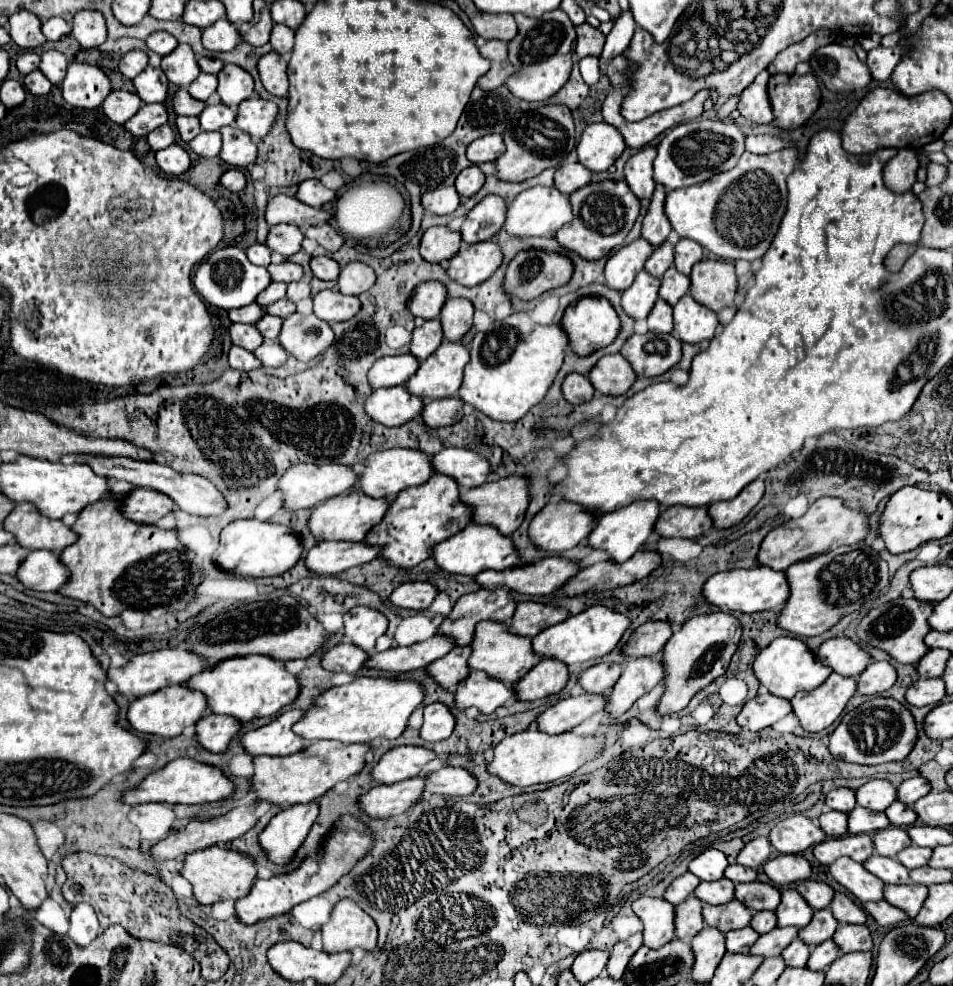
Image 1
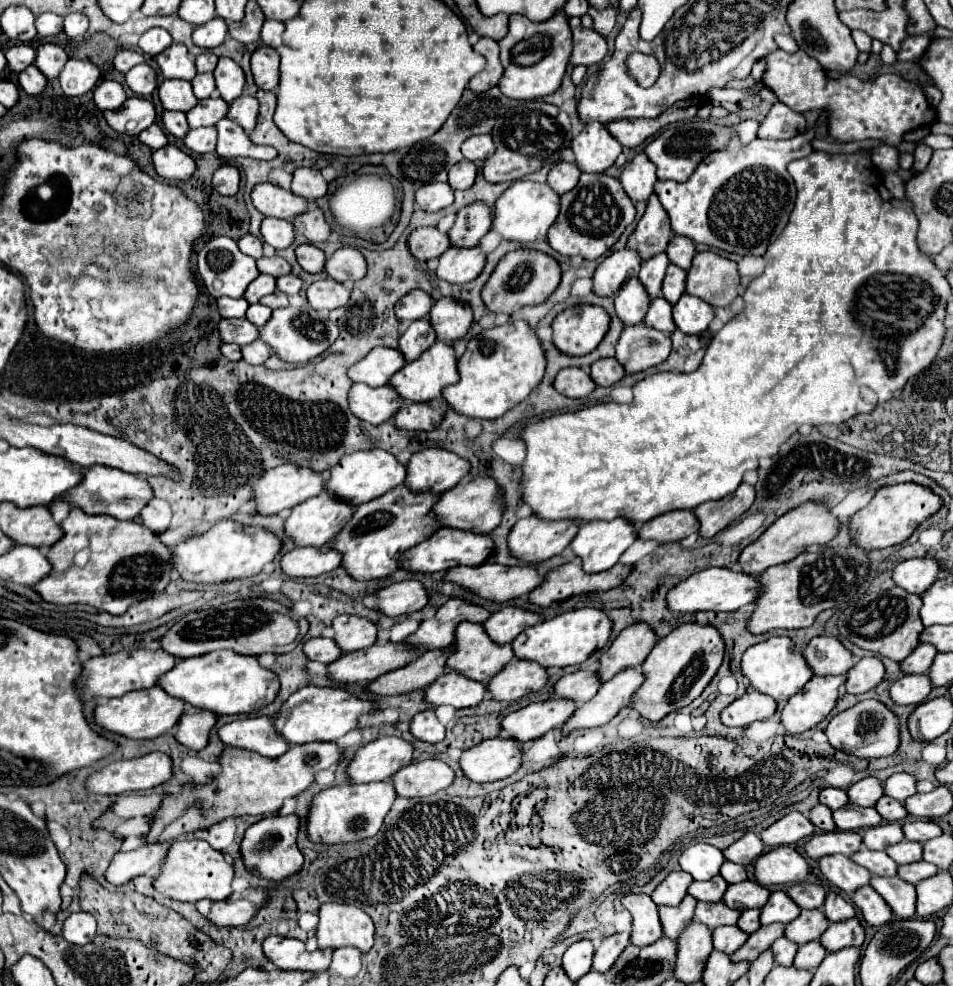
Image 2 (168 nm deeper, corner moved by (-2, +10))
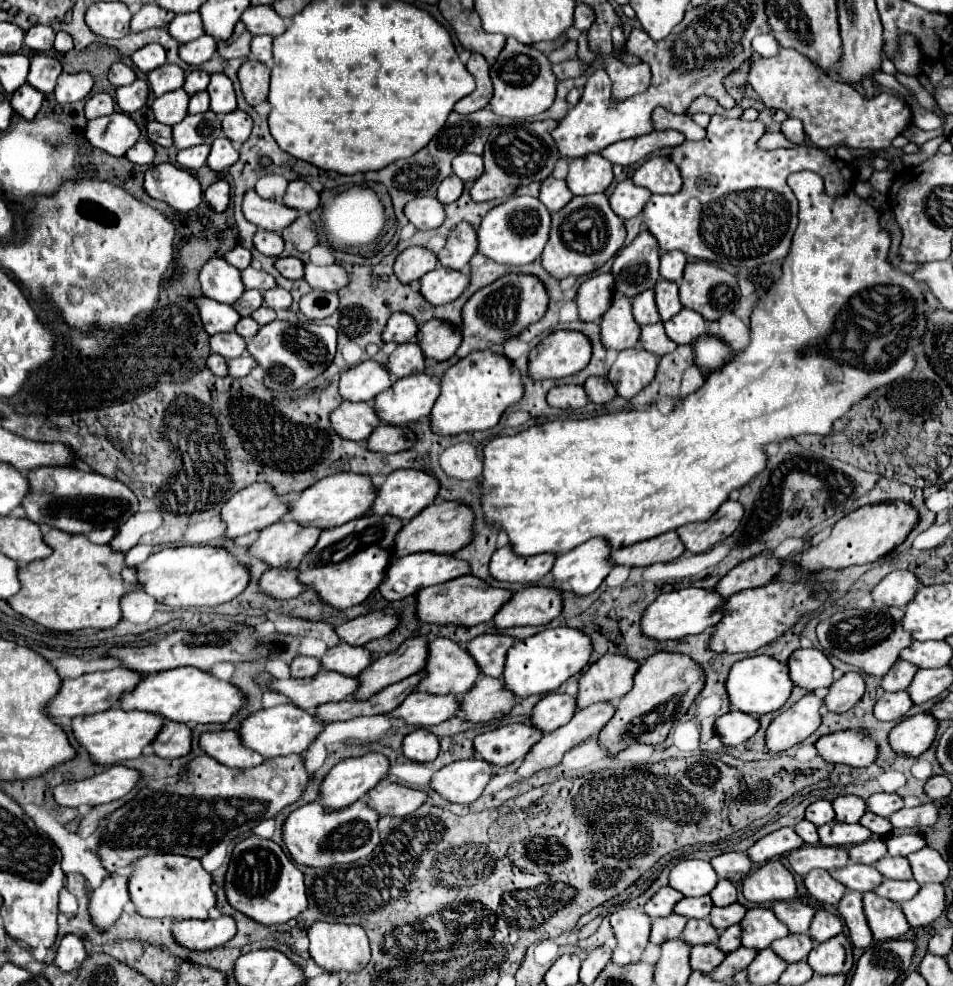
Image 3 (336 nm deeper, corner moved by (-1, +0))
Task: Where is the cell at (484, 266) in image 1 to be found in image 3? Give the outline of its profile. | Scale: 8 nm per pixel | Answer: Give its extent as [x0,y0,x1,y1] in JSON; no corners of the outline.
[419,267,469,305]

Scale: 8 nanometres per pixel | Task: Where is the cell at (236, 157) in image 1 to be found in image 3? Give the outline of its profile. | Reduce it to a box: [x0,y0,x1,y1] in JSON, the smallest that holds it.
[207,137,239,171]

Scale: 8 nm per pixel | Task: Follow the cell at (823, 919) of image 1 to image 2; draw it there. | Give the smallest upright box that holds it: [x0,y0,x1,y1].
[784,909,830,945]

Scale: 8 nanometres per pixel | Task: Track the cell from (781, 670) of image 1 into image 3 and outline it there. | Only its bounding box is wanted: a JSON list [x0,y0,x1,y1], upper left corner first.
[725,655,793,717]

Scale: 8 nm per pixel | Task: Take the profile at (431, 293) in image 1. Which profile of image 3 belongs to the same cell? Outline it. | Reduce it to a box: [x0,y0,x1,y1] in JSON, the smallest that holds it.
[381,315,417,343]

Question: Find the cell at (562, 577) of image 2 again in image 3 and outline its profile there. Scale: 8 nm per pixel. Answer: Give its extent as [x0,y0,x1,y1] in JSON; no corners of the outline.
[493,585,561,629]

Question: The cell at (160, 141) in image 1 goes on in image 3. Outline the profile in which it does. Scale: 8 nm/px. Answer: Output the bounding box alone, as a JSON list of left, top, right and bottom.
[125,141,155,165]

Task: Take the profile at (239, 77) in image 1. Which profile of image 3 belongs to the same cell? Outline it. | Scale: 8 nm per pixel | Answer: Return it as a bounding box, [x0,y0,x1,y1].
[207,73,237,115]

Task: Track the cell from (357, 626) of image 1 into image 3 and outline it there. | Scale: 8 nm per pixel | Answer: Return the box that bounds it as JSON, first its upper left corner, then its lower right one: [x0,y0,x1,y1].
[321,643,369,677]

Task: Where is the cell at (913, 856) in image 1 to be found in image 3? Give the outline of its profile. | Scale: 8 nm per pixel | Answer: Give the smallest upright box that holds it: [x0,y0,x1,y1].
[875,857,911,879]

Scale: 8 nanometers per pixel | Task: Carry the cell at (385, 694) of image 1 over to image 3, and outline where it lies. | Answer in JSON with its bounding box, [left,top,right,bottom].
[237,705,325,759]

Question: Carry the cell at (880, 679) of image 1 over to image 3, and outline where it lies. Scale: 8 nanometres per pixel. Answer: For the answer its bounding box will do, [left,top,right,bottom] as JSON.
[823,673,865,713]

